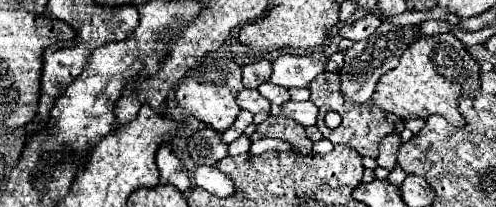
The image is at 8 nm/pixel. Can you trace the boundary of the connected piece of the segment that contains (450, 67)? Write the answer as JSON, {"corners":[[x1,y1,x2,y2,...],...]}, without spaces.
{"corners":[[444,33,418,39,410,51,402,55,400,65,380,77,372,101,404,121,442,115,454,127,464,127,466,119,458,111,462,89,466,93,480,89,480,65,452,33]]}

